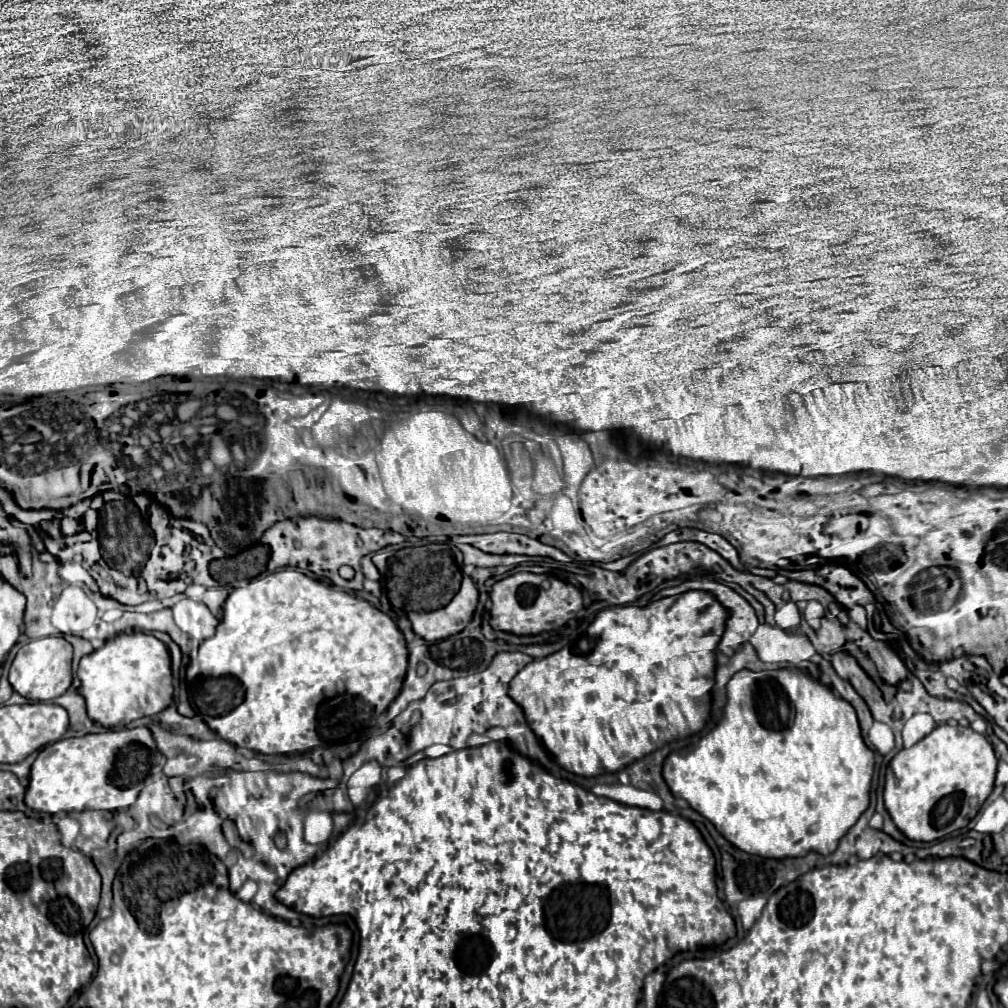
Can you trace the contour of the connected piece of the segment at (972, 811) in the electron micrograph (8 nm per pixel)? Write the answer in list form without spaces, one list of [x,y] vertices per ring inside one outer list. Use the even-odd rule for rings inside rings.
[[[942,724],[912,748],[902,748],[888,764],[884,804],[896,828],[914,842],[944,840],[968,826],[990,796],[996,776],[996,754],[990,742],[970,726]]]

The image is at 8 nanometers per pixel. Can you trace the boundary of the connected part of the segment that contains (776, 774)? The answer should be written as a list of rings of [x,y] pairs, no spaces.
[[[786,668],[772,670],[772,674],[752,672],[752,670],[740,670],[738,674],[734,674],[730,678],[730,682],[726,684],[726,706],[722,710],[722,718],[716,724],[716,728],[701,738],[700,742],[680,751],[672,752],[664,760],[664,768],[662,768],[662,776],[664,776],[670,792],[678,798],[688,800],[688,804],[698,814],[708,818],[730,844],[734,844],[736,848],[740,848],[742,852],[748,852],[752,856],[774,858],[774,860],[796,858],[796,856],[804,856],[806,852],[832,854],[836,850],[840,838],[856,824],[860,814],[868,808],[873,772],[874,752],[864,744],[864,740],[860,736],[858,718],[856,718],[856,712],[852,710],[852,706],[844,698],[836,696],[828,686],[824,686],[806,672]]]

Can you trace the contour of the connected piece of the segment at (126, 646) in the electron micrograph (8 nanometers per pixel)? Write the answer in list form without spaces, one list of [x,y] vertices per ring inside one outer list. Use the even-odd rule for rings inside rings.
[[[118,634],[92,654],[84,656],[78,666],[78,678],[82,682],[80,694],[88,704],[90,720],[102,724],[104,728],[116,728],[130,724],[136,718],[158,714],[160,710],[172,704],[172,672],[170,672],[170,654],[168,648],[154,638],[152,634]]]

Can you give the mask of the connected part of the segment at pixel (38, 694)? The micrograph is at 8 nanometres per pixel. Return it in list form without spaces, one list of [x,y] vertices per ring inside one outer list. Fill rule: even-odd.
[[[48,636],[30,640],[22,646],[10,666],[10,684],[12,688],[28,698],[38,702],[48,702],[62,696],[72,684],[72,646],[62,636]]]

